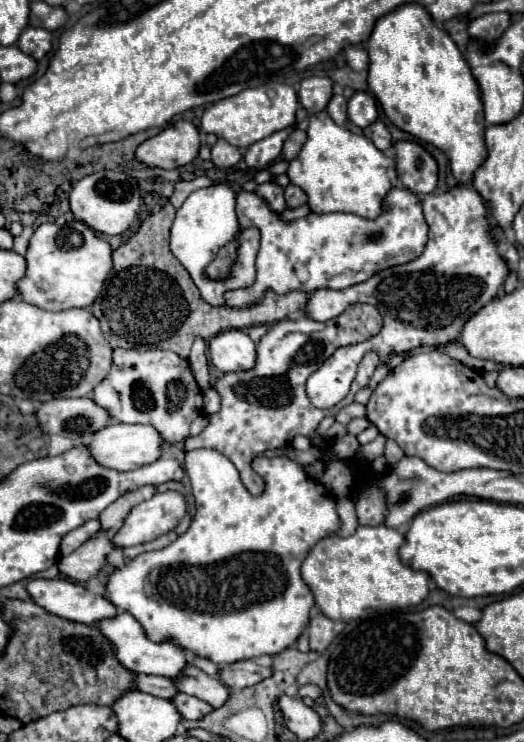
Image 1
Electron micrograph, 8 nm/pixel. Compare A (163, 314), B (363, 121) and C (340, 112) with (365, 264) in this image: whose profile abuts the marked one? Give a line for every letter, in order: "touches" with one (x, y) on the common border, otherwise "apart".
A: touches (264, 294)
B: apart
C: apart

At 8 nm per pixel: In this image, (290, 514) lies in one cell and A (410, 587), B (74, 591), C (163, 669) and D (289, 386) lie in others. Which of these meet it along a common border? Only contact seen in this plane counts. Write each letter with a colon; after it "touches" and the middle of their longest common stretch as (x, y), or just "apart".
A: touches (301, 565)
B: touches (111, 603)
C: touches (148, 637)
D: touches (236, 468)

